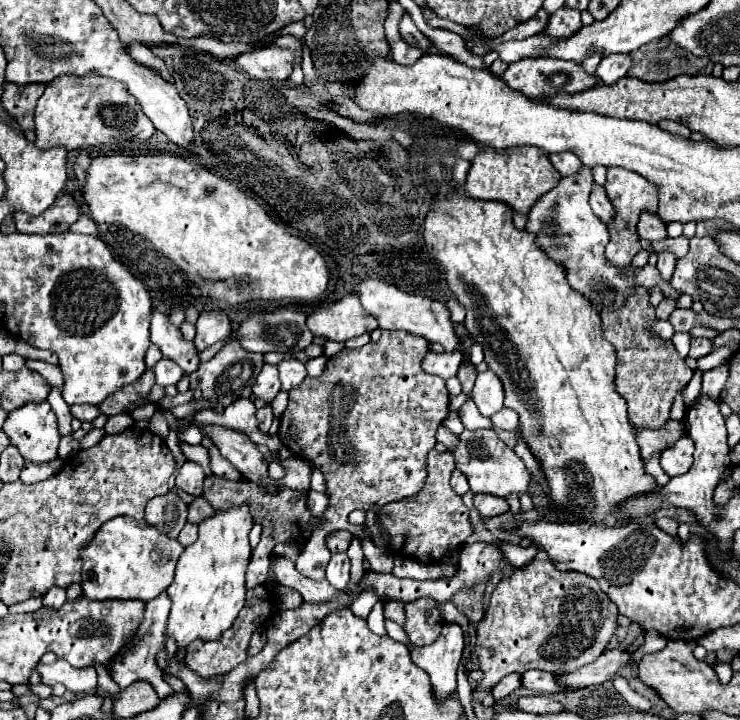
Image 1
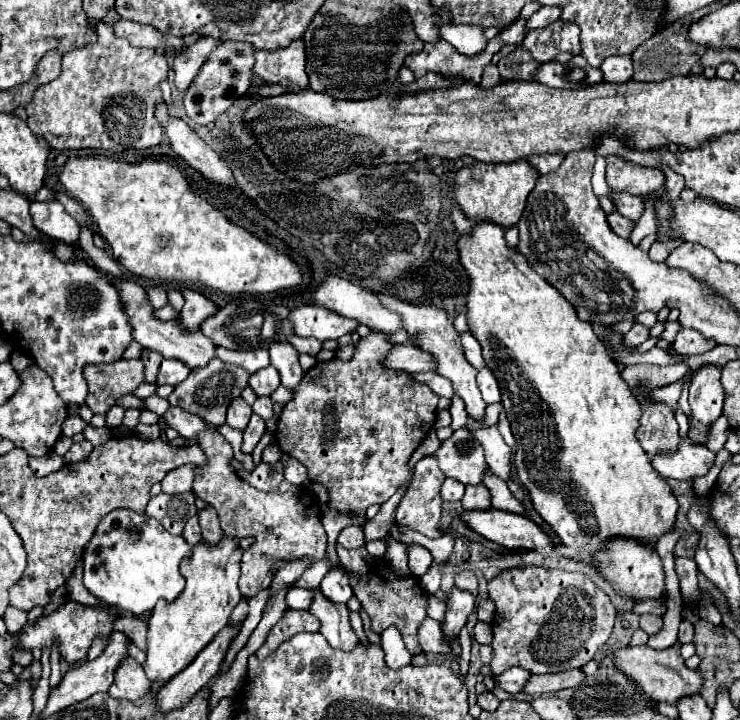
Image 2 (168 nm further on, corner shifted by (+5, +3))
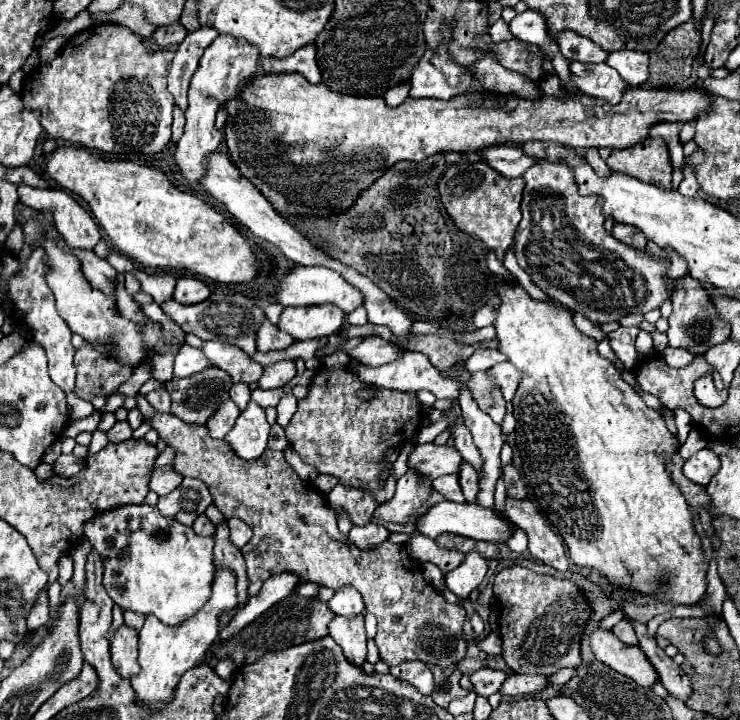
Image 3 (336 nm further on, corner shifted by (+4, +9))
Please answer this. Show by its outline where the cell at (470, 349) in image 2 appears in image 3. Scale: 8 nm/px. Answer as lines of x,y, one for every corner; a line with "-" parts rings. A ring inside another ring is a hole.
478,349
478,351
466,361
464,369
466,369
468,373
480,371
480,369
486,371
486,369
490,369
490,367
494,367
496,363
502,363
502,361
508,361
508,357
502,355
500,351
496,351
496,349

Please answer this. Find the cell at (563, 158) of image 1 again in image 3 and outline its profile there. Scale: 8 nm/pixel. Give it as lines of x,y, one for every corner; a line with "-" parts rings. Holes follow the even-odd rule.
512,145
486,147
480,151
480,155
494,171
498,171
504,177
522,177
522,173
536,163
534,159
528,159
528,155
520,151
520,147

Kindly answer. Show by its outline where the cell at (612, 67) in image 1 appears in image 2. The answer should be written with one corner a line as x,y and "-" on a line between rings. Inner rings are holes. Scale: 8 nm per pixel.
611,55
601,63
599,69
603,73
603,79
609,83
623,83
631,79
631,73
633,73
629,55

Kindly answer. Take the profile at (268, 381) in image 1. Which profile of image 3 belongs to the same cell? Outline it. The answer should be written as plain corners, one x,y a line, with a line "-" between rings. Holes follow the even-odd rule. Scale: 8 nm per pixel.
284,359
274,365
264,367
264,373
262,373
262,379
258,381
258,385
260,385
260,389
276,389
276,387
286,385
294,377
296,377
296,363
292,359

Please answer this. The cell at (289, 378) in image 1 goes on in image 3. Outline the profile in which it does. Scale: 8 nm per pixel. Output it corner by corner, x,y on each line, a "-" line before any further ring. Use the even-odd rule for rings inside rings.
264,317
264,321
260,323
260,329
256,333
256,345
258,351
266,353
266,351
276,351
276,349
286,349
290,347
294,341
290,335
284,335
284,331
278,331
276,325
270,323
270,319

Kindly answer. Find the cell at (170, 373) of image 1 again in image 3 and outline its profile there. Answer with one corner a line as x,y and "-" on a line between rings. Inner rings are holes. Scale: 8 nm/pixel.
184,345
174,361
174,375
176,377
188,377
198,371
206,371
210,367
216,367
200,349
194,349
190,345

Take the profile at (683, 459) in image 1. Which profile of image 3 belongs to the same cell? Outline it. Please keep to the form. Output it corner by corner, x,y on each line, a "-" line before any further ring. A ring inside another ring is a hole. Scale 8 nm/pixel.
700,449
698,455
692,455
684,467
682,473
696,485
706,487
710,483
710,479
718,473
720,469
720,459
712,449

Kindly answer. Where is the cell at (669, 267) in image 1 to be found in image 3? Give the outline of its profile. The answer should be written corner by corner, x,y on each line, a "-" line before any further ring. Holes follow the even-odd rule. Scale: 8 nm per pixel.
656,123
650,127
650,135
652,137
662,137
668,143
668,151
670,151
670,159
674,167
682,167
684,163
684,155
682,155
682,143
680,143
680,125
676,123

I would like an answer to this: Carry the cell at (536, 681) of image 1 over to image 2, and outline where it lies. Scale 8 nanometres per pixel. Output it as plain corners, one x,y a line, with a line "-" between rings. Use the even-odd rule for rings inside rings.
511,667
507,669
507,673
499,675
499,683
505,691
509,693
519,693
523,691
523,687
527,685
531,673
527,673
527,669
519,669
519,667

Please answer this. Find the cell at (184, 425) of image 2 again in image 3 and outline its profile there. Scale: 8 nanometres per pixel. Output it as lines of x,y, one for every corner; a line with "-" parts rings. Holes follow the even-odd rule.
160,387
160,389
156,389
156,391
150,391
150,393
146,395
146,399
148,399
148,403
150,403
156,411
168,413
170,399
168,399
168,391
166,391
164,387

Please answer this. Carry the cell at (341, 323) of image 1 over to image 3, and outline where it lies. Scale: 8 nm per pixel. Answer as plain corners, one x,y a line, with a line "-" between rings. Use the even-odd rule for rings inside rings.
310,305
310,307
286,307
280,315
278,329
286,331
296,341
328,337
342,327
344,311
340,307
326,305

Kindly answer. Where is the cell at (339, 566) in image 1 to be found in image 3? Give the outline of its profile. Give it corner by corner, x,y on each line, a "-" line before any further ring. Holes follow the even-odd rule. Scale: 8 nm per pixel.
342,587
340,591
336,591
334,597
328,601
328,605
336,615
342,615
346,619
354,619
364,611
360,593
352,591
352,587

